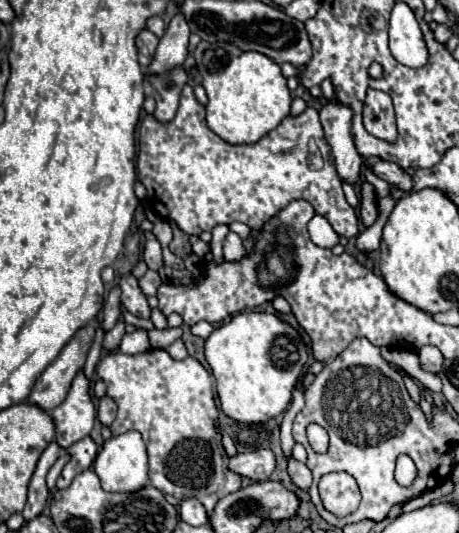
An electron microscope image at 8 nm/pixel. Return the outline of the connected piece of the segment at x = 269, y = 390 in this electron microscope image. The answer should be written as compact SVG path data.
M241 312L211 332L205 340L205 358L215 376L221 410L235 422L261 424L287 410L291 390L309 356L297 330L279 316Z

